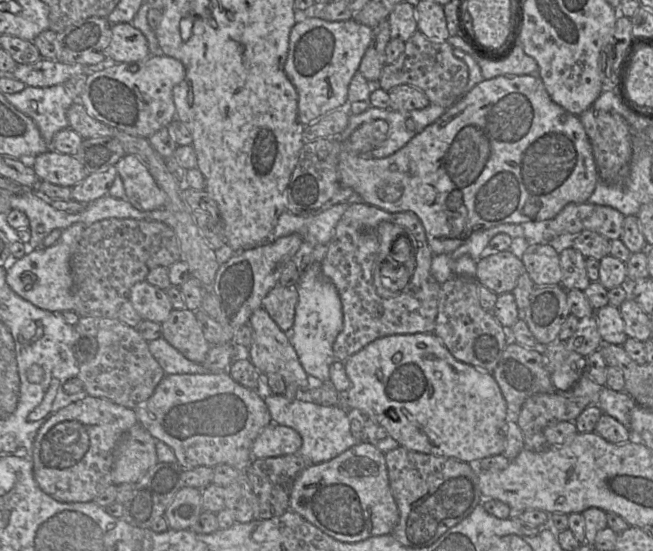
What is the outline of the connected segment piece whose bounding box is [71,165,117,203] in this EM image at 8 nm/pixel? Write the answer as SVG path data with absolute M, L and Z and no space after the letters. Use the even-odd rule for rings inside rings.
M115 165L104 171L88 174L81 182L71 188L72 200L89 203L108 195L116 175Z

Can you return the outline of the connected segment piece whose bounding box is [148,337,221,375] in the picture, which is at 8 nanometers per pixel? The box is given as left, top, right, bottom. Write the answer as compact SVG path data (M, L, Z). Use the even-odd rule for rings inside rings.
M163 337L148 342L149 351L159 363L165 375L169 374L210 374L221 371L210 371L202 364L185 358L171 346Z

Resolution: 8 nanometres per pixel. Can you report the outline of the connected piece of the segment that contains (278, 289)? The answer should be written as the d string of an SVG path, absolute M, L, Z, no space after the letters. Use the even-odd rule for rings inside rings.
M275 286L262 300L262 307L272 320L285 332L294 324L298 301L296 287Z

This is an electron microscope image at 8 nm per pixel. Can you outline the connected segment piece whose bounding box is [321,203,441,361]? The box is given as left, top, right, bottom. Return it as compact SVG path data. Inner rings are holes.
M367 203L350 205L336 225L334 235L327 245L327 252L321 261L322 274L336 287L343 311L343 328L333 344L336 360L346 361L374 340L394 334L434 333L438 313L439 293L441 285L431 273L434 254L429 248L425 230L419 218L413 212L389 213ZM382 221L388 221L401 226L415 250L415 269L407 285L400 295L392 298L382 298L373 284L374 264L379 253L378 226Z

